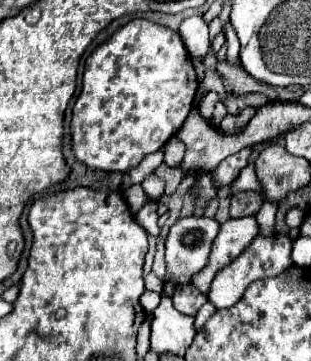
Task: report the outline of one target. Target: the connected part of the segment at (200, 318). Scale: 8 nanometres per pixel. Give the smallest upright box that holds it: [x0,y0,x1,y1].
[195,304,215,332]

